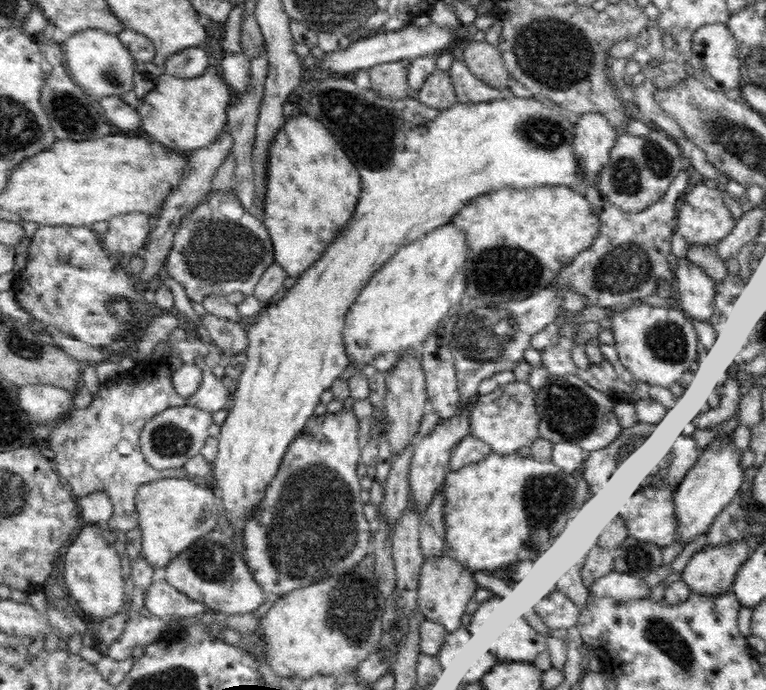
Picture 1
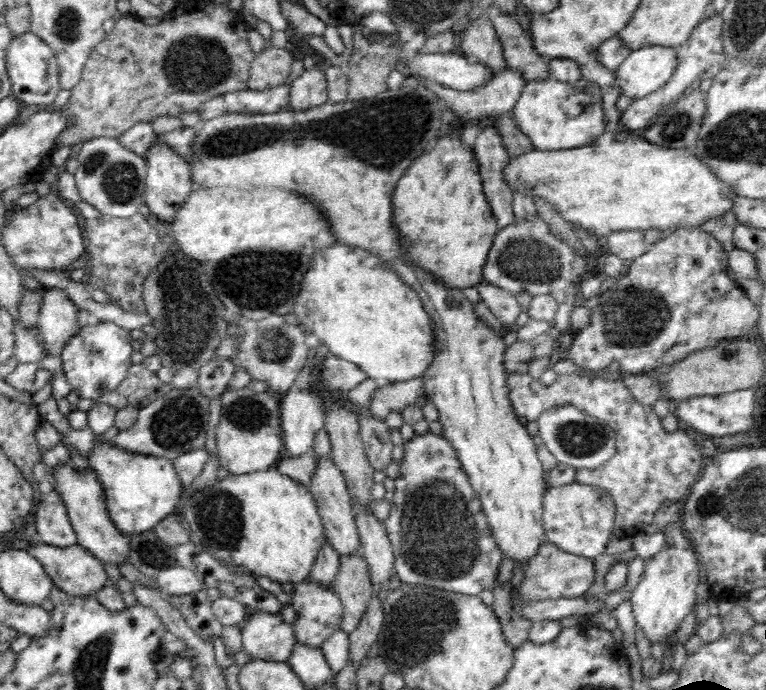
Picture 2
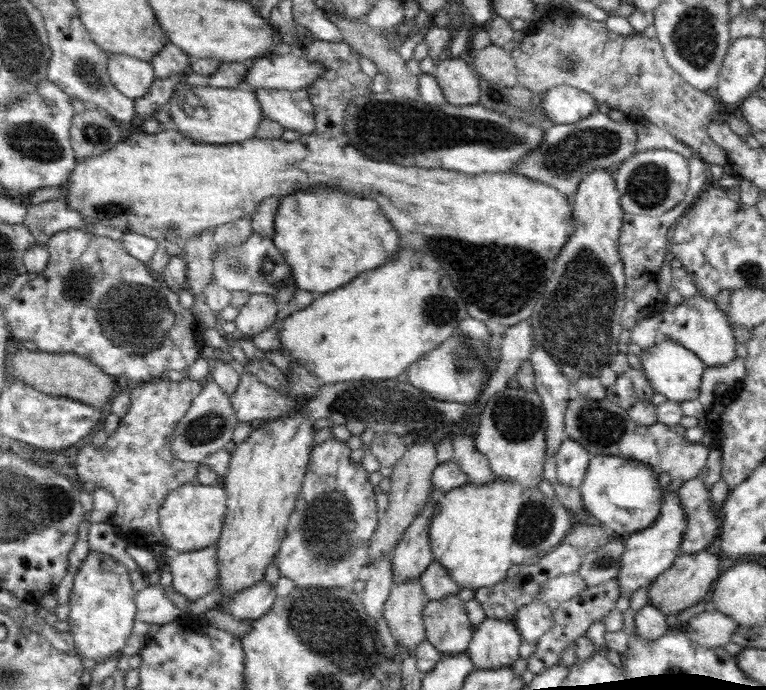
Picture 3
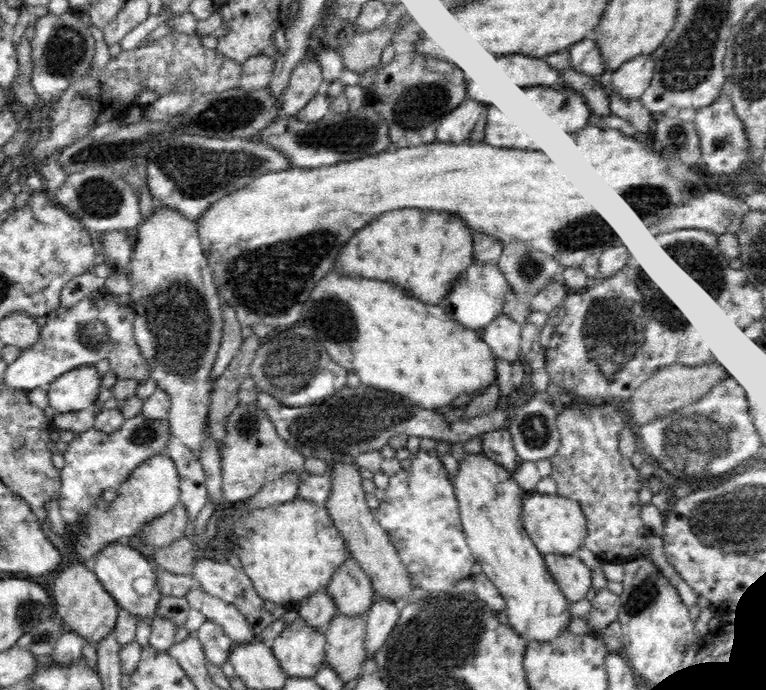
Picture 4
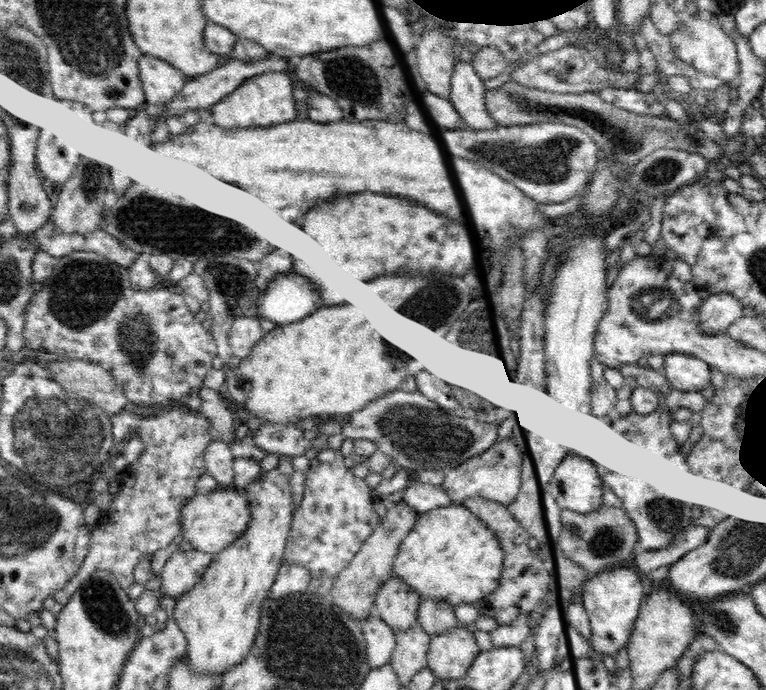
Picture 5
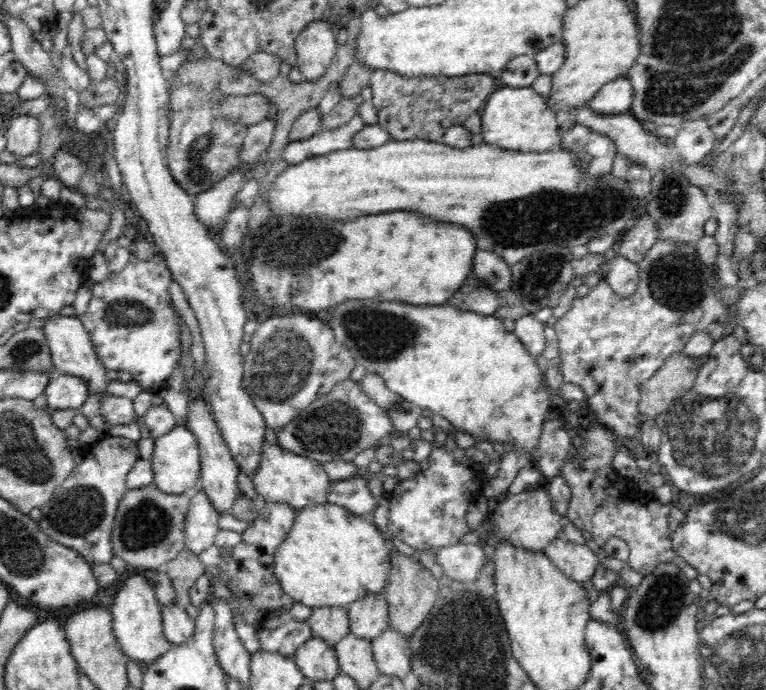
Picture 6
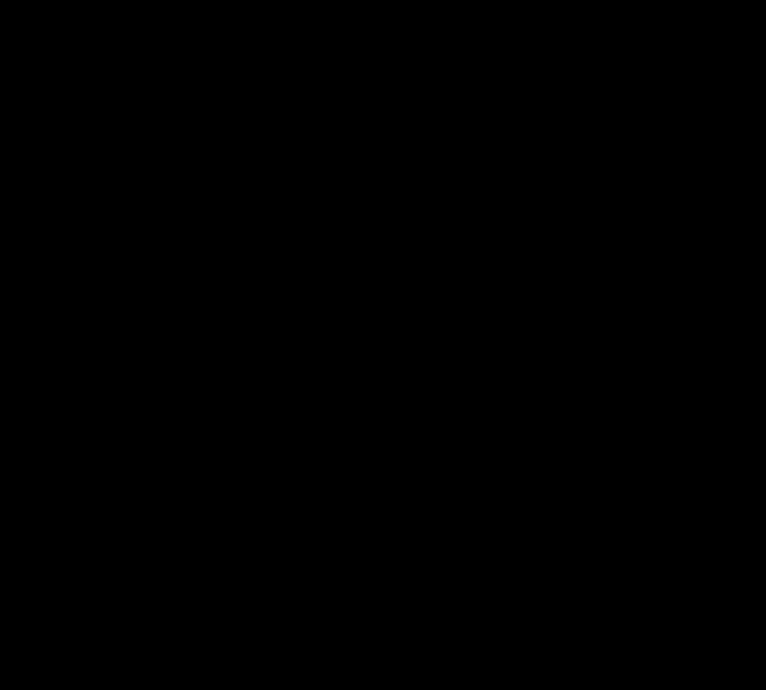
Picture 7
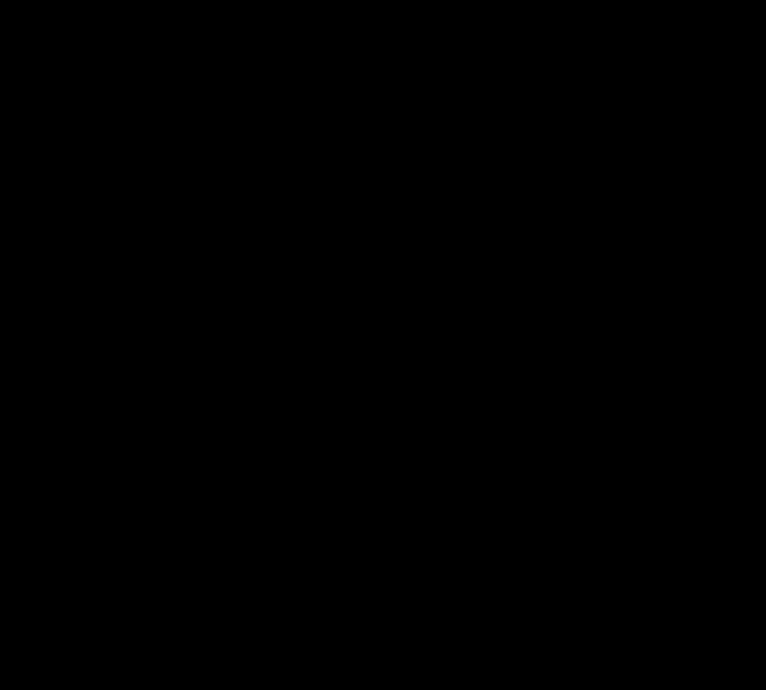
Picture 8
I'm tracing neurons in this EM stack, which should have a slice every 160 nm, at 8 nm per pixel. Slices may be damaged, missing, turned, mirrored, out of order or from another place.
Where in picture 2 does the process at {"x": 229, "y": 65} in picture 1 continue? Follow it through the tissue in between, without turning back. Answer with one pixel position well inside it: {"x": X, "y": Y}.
{"x": 496, "y": 98}

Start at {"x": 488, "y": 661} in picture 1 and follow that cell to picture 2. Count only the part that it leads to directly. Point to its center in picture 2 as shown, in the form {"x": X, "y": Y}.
{"x": 305, "y": 661}

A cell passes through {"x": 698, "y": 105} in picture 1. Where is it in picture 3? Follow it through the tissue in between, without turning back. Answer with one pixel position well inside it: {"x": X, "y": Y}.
{"x": 765, "y": 172}

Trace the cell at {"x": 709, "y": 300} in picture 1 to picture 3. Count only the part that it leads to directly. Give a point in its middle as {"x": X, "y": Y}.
{"x": 697, "y": 325}

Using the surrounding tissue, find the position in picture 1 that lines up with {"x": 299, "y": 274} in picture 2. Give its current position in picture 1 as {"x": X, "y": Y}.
{"x": 456, "y": 266}

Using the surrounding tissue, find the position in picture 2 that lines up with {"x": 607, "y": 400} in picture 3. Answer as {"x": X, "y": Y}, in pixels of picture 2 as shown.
{"x": 158, "y": 400}

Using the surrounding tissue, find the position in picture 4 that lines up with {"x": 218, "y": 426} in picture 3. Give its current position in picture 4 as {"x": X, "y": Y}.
{"x": 533, "y": 438}

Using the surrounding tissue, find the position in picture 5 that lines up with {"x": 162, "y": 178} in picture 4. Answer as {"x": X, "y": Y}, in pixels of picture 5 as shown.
{"x": 589, "y": 161}

